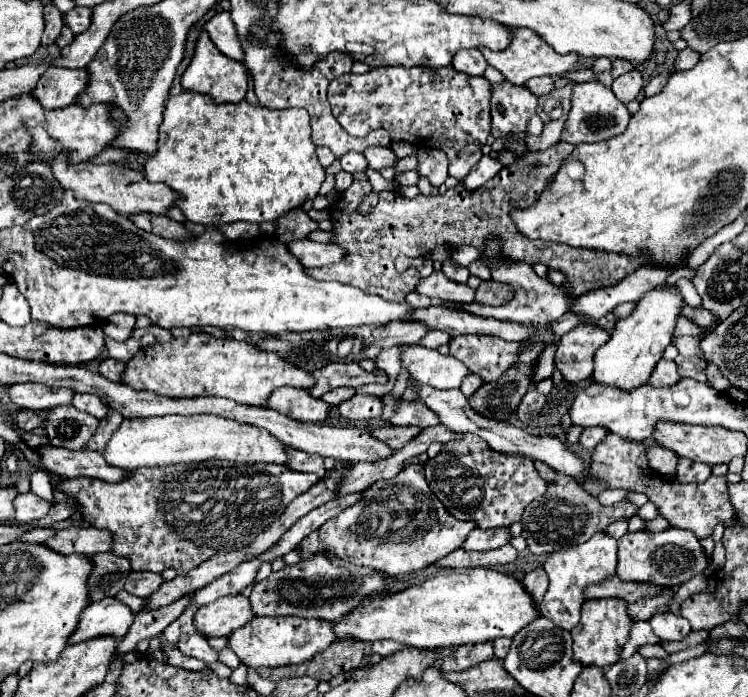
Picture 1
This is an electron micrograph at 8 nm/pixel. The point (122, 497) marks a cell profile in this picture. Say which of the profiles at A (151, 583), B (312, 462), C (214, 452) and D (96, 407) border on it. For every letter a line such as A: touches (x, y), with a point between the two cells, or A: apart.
A: touches (146, 570)
B: touches (302, 471)
C: touches (209, 460)
D: apart

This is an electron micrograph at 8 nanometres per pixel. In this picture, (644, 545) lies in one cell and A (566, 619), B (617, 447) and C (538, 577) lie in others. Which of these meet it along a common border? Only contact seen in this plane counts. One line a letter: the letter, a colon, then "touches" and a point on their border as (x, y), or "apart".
A: touches (617, 557)
B: touches (688, 530)
C: apart

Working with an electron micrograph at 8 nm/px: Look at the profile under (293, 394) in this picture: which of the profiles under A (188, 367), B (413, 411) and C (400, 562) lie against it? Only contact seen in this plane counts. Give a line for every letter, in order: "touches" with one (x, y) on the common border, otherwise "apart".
A: touches (285, 386)
B: apart
C: apart

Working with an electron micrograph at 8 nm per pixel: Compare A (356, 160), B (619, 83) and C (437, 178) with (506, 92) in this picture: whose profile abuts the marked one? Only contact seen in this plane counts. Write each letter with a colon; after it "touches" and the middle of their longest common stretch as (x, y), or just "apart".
A: apart
B: apart
C: apart

